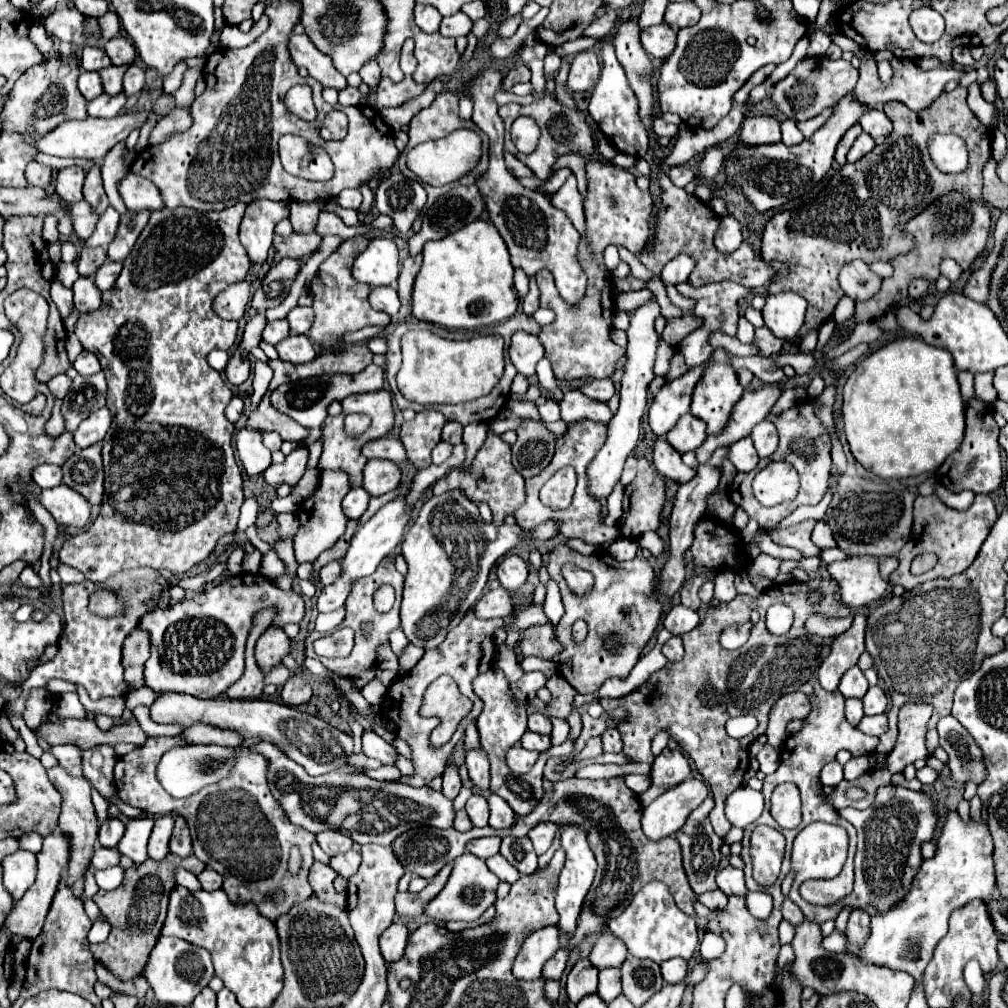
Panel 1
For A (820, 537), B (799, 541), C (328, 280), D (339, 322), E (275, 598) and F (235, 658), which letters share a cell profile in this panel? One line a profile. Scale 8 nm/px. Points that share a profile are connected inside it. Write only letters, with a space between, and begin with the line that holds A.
A
B
C D
E F

